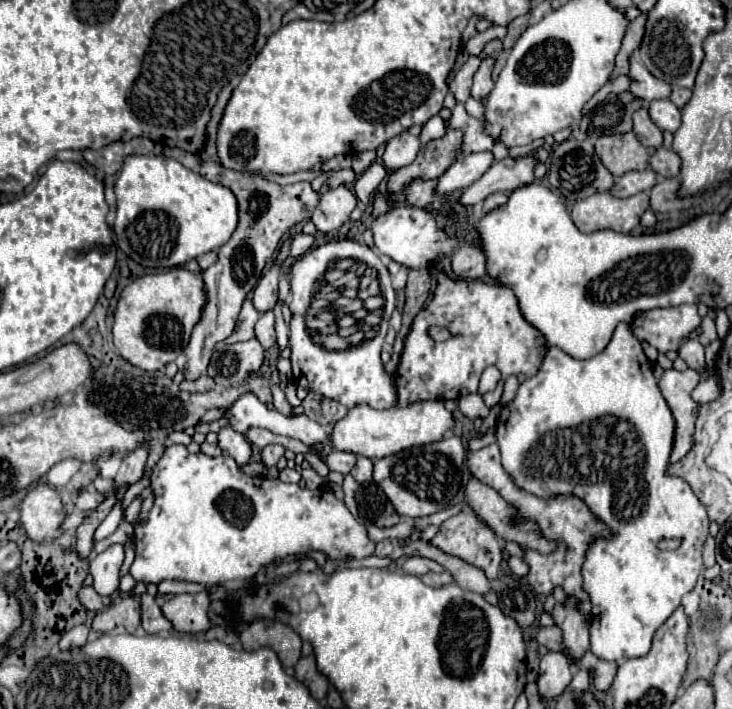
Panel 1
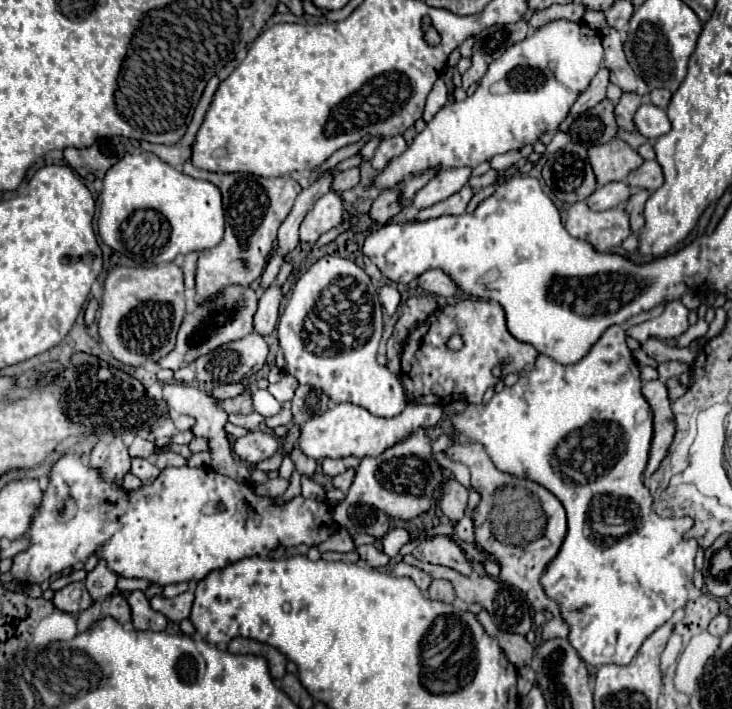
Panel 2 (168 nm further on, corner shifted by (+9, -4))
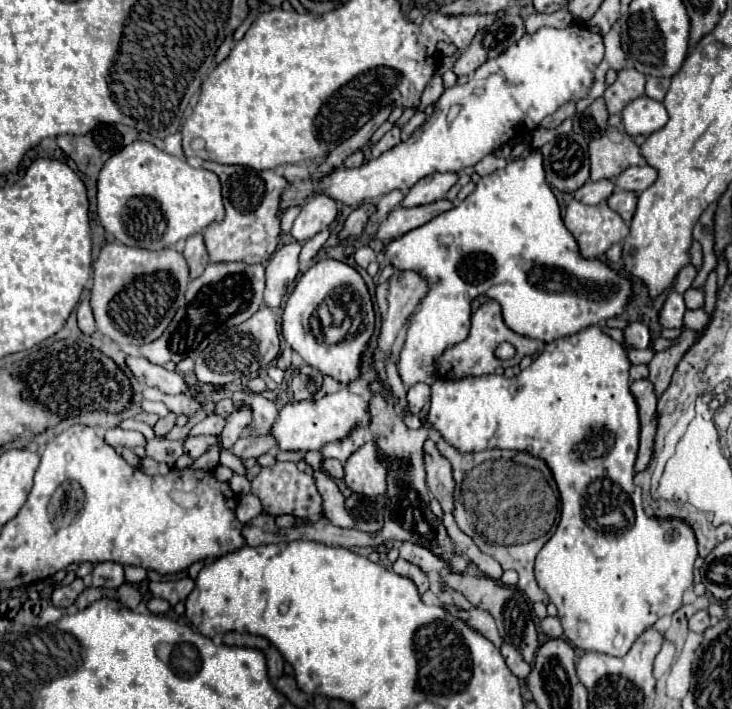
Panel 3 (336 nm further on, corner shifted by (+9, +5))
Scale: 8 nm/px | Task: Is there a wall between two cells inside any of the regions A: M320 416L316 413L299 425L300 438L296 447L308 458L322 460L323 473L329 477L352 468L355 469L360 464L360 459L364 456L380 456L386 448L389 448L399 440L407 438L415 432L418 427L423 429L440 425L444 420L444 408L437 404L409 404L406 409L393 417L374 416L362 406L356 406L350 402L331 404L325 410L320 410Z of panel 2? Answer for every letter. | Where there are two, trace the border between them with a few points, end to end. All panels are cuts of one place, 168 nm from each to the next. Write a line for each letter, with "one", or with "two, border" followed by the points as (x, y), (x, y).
A: two, border (359, 459), (355, 456), (325, 457), (322, 461)

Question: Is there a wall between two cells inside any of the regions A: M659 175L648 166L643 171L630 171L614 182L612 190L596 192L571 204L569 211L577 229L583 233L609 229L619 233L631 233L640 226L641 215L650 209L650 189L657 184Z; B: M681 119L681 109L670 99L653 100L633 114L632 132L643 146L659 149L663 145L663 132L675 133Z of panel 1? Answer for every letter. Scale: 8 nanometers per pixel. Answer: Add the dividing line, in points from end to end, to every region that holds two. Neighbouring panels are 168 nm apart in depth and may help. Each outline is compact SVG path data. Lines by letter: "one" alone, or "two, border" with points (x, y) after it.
A: two, border (610, 190), (618, 197), (627, 197), (640, 191), (649, 193)
B: two, border (647, 105), (649, 117), (663, 131)

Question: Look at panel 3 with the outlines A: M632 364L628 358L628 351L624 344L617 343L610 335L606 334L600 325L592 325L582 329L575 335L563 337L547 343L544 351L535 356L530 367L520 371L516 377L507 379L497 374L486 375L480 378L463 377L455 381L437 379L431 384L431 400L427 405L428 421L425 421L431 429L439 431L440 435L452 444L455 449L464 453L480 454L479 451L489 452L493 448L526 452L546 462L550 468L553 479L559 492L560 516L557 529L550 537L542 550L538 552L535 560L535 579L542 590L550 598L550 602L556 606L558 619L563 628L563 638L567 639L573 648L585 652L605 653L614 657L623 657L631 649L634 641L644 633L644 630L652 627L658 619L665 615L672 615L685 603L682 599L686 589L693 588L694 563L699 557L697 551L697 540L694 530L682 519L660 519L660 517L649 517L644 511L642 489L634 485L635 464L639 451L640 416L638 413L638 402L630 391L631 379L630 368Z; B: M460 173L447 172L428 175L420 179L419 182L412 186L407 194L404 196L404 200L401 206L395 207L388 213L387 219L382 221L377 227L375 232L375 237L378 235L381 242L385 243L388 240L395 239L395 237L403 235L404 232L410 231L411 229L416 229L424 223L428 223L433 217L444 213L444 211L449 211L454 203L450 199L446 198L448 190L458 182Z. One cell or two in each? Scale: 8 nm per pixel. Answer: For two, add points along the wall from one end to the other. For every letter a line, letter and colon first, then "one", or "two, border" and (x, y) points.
A: one
B: two, border (445, 198), (438, 198), (415, 206), (401, 206)

